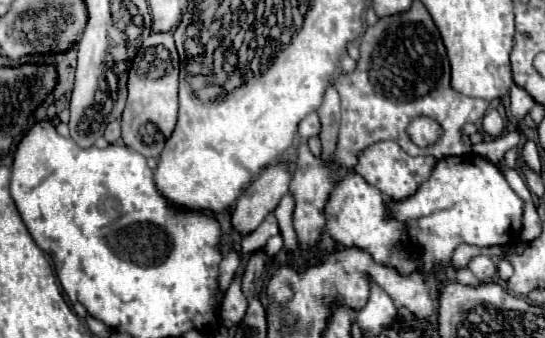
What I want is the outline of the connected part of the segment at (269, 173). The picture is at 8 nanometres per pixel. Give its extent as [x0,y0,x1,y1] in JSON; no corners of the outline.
[231,164,291,236]

